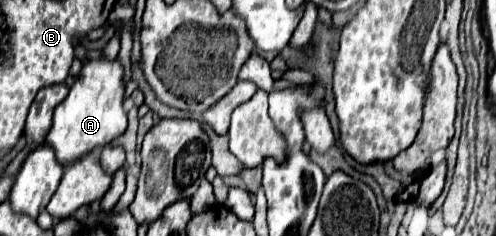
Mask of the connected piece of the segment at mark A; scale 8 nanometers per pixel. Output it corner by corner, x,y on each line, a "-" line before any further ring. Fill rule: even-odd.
92,60
88,62
78,80
72,84
68,96
64,102
54,110
52,128
48,130
44,144
48,144
56,160
62,166
68,166
70,162
90,154
96,148
106,146
122,130
126,130
126,112
122,108
124,100
124,84
122,84
122,66
118,60

